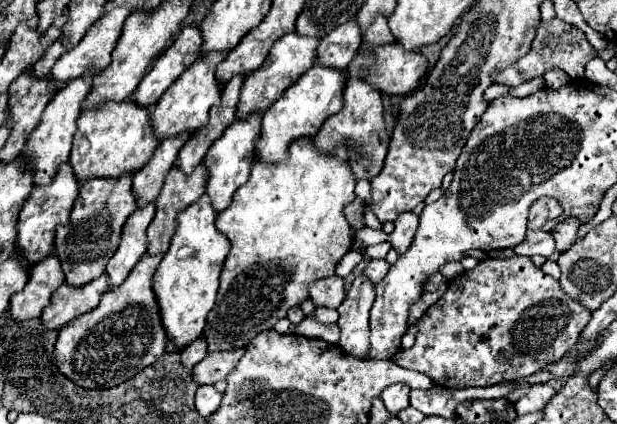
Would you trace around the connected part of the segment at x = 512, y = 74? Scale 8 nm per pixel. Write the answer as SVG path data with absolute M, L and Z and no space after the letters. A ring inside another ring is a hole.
M553 18L551 22L541 22L537 28L537 36L533 40L533 46L529 50L529 54L525 54L523 58L519 58L517 62L513 62L511 66L507 66L505 70L493 70L491 72L491 80L493 84L505 84L505 86L519 86L531 78L539 78L545 72L553 70L553 68L561 68L563 72L567 72L571 78L583 78L585 72L585 64L589 60L593 60L597 56L595 48L587 42L585 34L573 26L567 24L559 18Z

